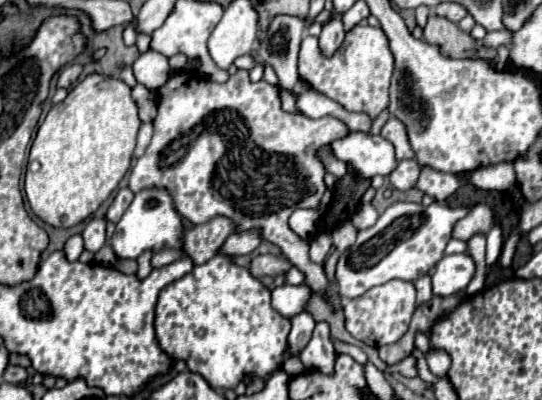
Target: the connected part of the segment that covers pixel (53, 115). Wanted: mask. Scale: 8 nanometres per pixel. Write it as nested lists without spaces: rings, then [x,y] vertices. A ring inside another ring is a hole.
[[[92,73],[80,81],[62,103],[52,105],[32,143],[24,181],[24,191],[32,211],[52,227],[72,227],[90,217],[110,197],[130,169],[140,125],[132,89],[122,79]]]

